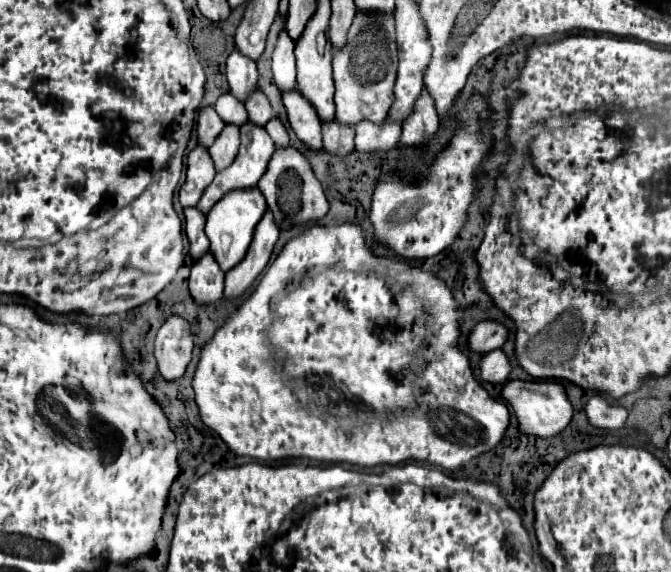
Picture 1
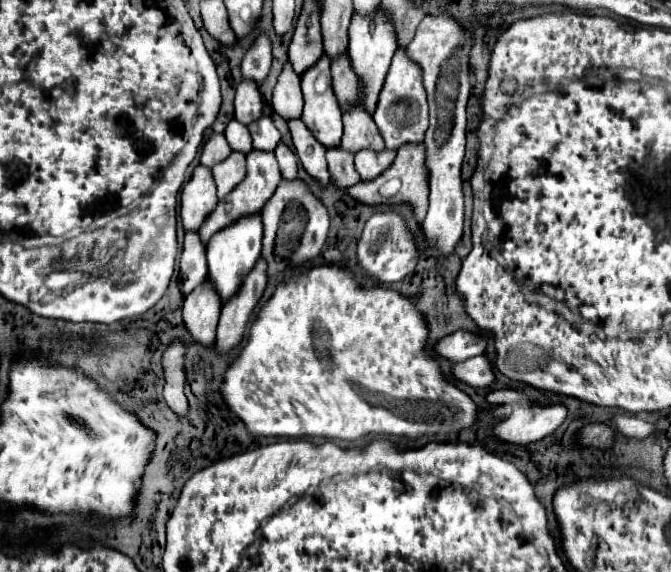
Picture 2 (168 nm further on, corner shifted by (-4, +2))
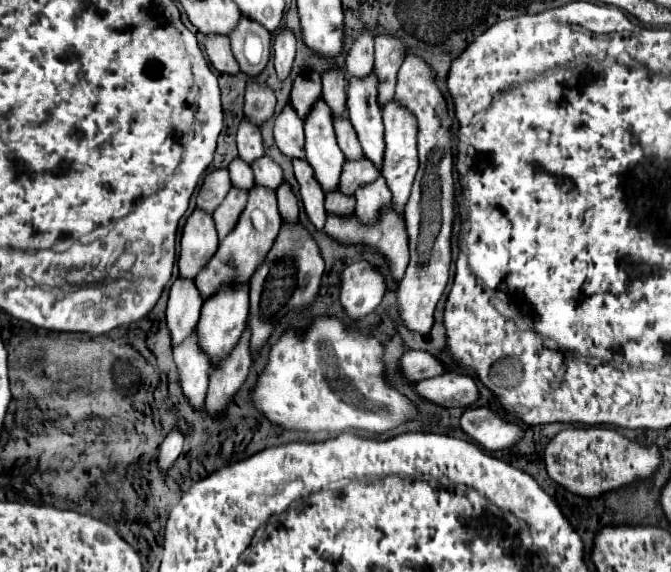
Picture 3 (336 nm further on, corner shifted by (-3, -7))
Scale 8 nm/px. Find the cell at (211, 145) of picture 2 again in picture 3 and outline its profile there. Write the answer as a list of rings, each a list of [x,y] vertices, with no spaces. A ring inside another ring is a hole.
[[[213,169],[199,193],[197,193],[197,207],[205,209],[207,213],[215,211],[215,205],[219,205],[219,201],[223,201],[223,197],[227,195],[227,189],[231,189],[231,179],[229,179],[229,171],[227,169]]]

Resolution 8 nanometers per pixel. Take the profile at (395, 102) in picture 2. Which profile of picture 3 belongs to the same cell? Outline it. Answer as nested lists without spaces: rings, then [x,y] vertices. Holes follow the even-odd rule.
[[[389,101],[383,107],[383,123],[385,123],[385,157],[383,157],[383,167],[381,167],[381,175],[387,179],[387,185],[393,193],[393,205],[395,209],[401,213],[407,197],[411,193],[411,185],[419,167],[419,159],[417,159],[417,121],[415,115],[409,109],[403,109],[403,105],[399,101]]]

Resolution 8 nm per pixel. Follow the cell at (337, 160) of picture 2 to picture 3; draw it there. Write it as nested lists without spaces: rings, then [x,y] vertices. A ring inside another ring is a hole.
[[[339,189],[335,191],[327,191],[325,193],[325,209],[331,213],[341,213],[341,215],[349,215],[355,209],[355,197],[353,195],[345,195]]]

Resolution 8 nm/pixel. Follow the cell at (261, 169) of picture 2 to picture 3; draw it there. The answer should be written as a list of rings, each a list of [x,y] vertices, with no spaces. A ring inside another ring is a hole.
[[[253,185],[253,189],[249,191],[247,207],[239,215],[235,227],[225,235],[215,255],[203,265],[203,269],[195,277],[195,285],[199,287],[203,299],[215,293],[223,283],[249,281],[259,261],[263,261],[263,257],[267,255],[267,249],[271,249],[271,241],[275,241],[279,227],[281,227],[281,215],[275,205],[275,191],[263,185]]]

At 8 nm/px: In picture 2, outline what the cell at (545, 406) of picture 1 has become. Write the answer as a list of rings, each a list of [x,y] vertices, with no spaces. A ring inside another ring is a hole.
[[[494,390],[486,396],[488,404],[492,406],[500,406],[500,404],[510,404],[512,406],[512,414],[502,418],[494,428],[492,428],[492,434],[504,442],[510,442],[510,444],[530,444],[530,442],[536,442],[536,440],[542,440],[544,436],[552,434],[566,418],[566,408],[560,406],[560,404],[554,404],[554,406],[548,406],[548,404],[538,404],[538,402],[530,402],[522,392],[518,390]]]

